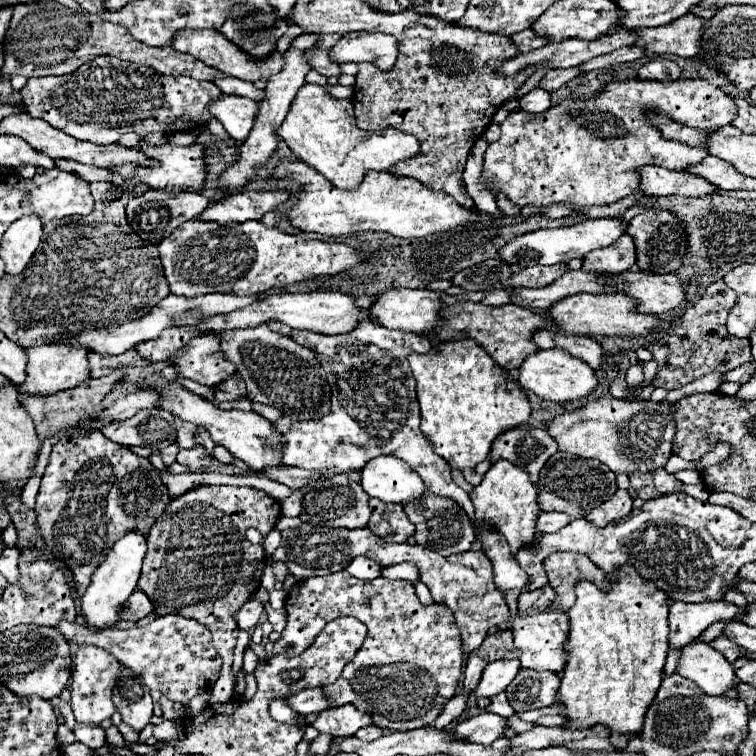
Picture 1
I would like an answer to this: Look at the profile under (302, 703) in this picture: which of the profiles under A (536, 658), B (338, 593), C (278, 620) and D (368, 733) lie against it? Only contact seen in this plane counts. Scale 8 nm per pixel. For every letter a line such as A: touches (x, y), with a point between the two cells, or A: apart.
A: apart
B: touches (327, 697)
C: apart
D: apart

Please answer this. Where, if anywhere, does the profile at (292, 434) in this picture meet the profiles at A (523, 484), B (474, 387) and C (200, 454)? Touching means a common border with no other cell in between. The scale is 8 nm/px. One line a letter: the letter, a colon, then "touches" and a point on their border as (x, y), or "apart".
A: touches (473, 507)
B: touches (419, 405)
C: apart

